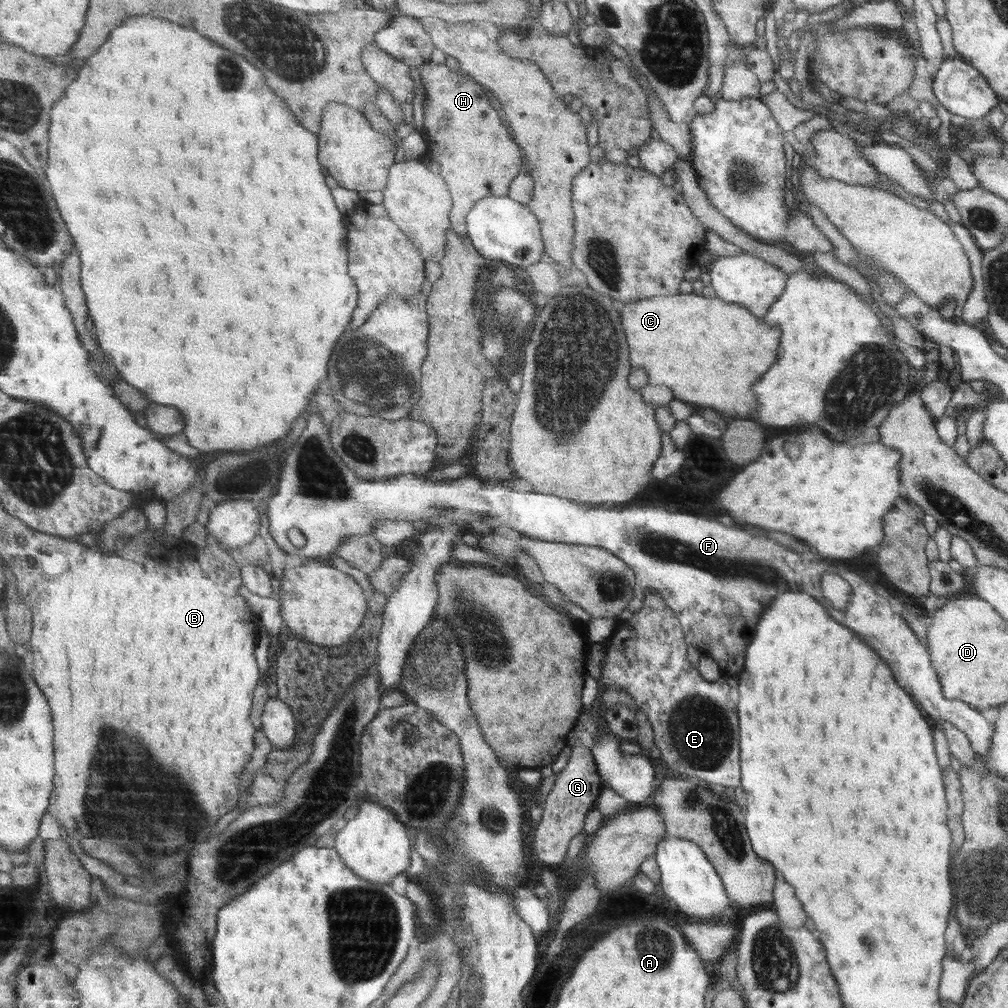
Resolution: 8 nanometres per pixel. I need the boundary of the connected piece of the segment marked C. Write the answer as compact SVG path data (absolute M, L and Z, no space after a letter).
M694 293L687 294L675 294L673 296L658 296L653 298L646 298L645 300L639 300L633 304L627 304L625 310L623 310L623 320L625 320L625 326L627 326L627 342L630 343L631 349L631 364L632 367L643 367L647 369L649 382L653 384L667 384L671 387L674 394L674 398L684 401L686 404L689 402L695 402L695 404L689 404L695 407L696 410L700 410L704 407L713 409L718 414L725 414L725 416L733 416L733 418L741 418L745 414L751 414L755 408L757 408L757 400L755 400L755 394L751 392L751 386L755 380L759 380L759 376L765 372L776 358L776 349L778 348L778 338L780 336L779 327L777 325L767 325L764 319L755 317L748 311L746 307L737 305L733 302L725 302L719 297L704 297L703 295L697 295Z

